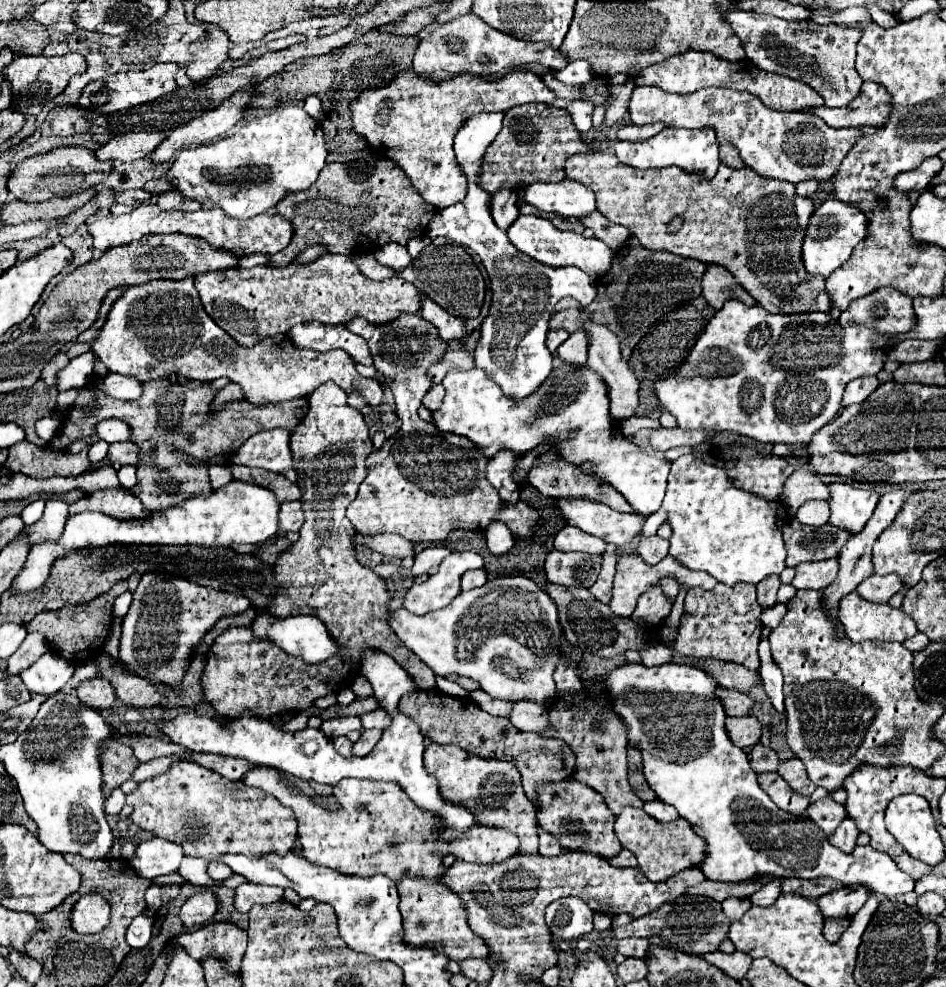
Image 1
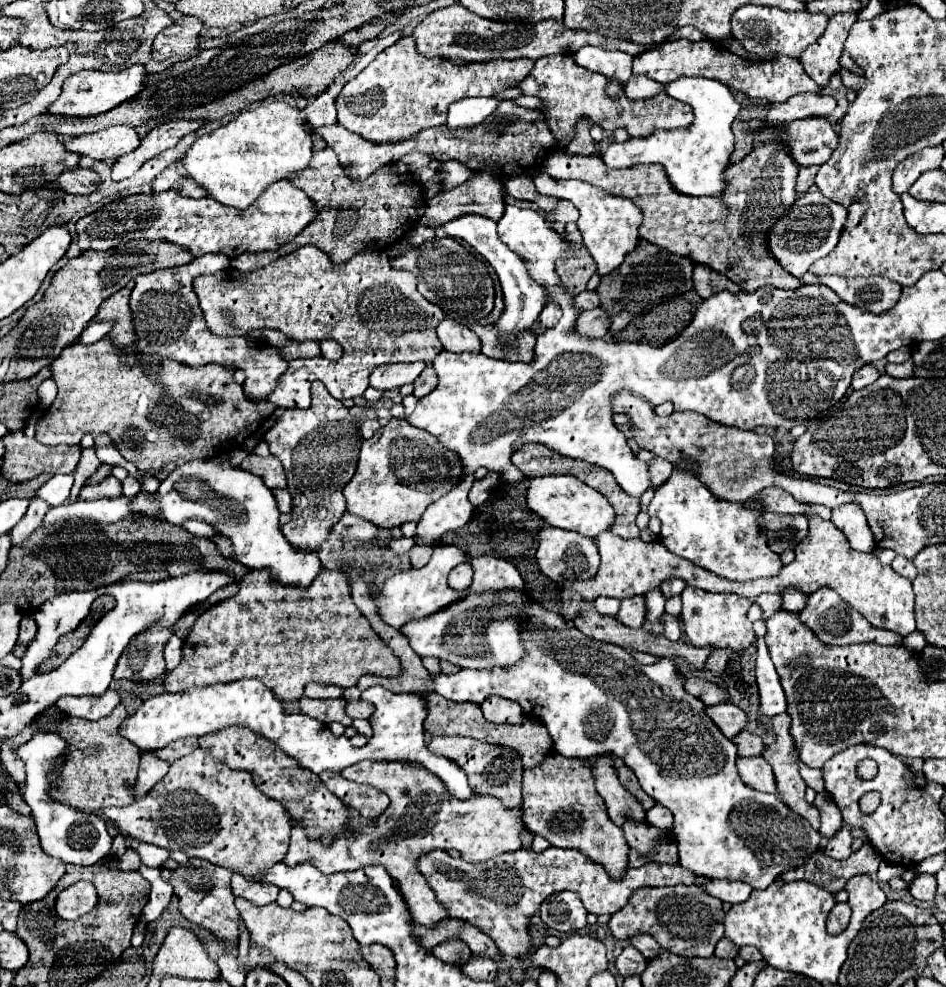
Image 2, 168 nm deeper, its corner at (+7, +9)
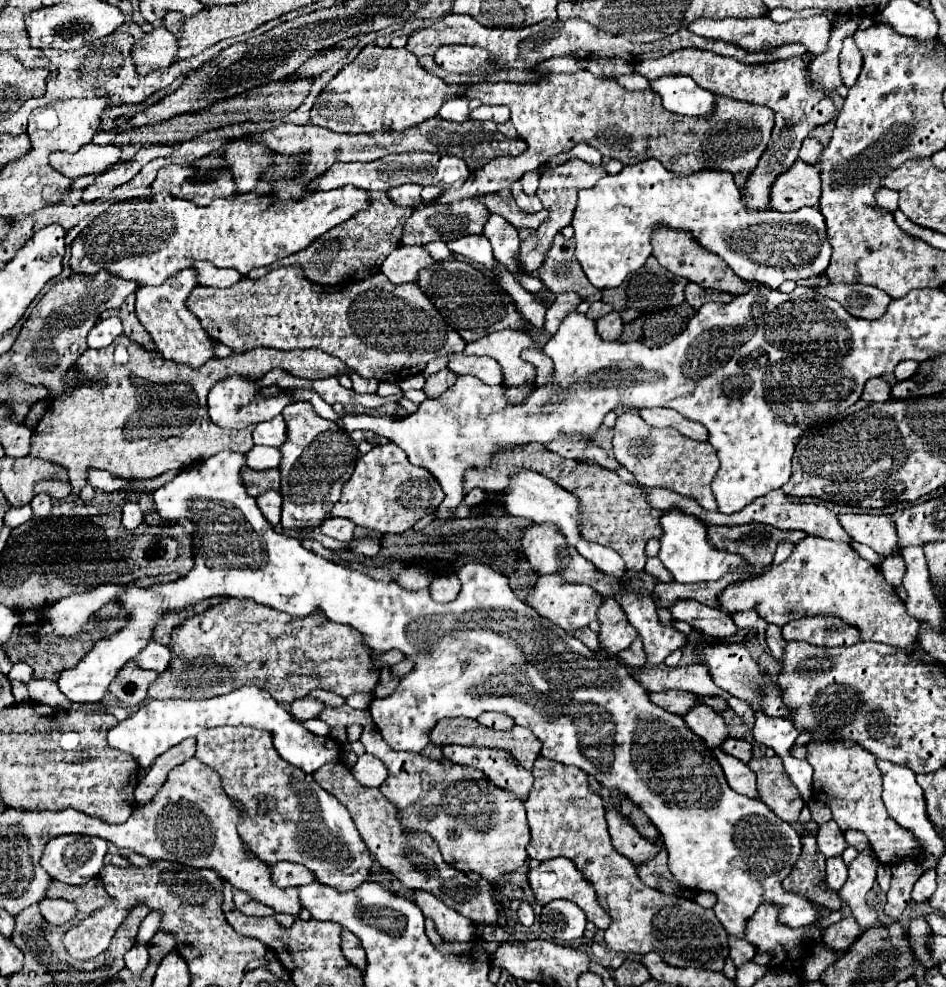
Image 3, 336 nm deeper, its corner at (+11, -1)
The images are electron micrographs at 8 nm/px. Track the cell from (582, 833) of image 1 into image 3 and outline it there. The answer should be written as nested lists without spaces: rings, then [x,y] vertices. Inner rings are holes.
[[[545,757],[535,761],[533,775],[535,783],[525,801],[531,827],[529,857],[547,861],[563,855],[577,865],[587,881],[591,881],[599,905],[613,919],[605,931],[605,945],[617,953],[643,955],[655,951],[673,967],[723,971],[725,959],[729,957],[729,941],[713,909],[703,909],[691,899],[665,895],[641,883],[633,863],[611,845],[603,799],[589,789],[589,777],[579,767],[561,765]]]

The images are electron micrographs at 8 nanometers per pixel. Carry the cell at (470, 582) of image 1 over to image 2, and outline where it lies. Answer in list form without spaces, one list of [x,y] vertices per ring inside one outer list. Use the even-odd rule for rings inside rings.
[[[468,562],[461,563],[449,573],[449,587],[457,593],[463,593],[469,589],[473,578],[473,569]]]

